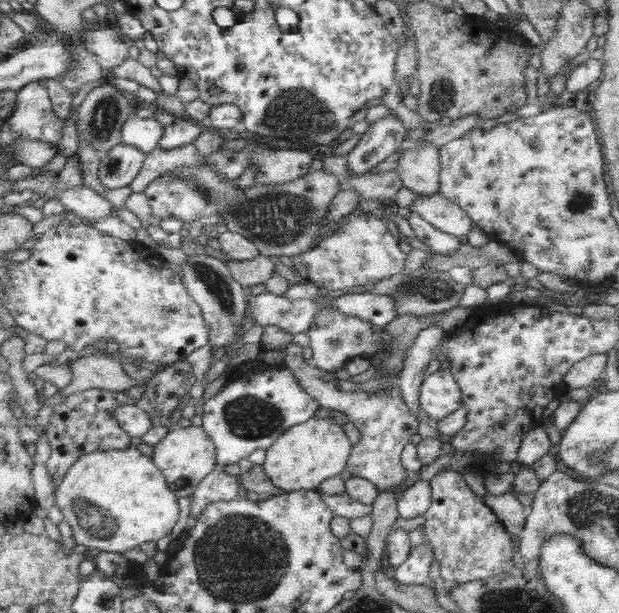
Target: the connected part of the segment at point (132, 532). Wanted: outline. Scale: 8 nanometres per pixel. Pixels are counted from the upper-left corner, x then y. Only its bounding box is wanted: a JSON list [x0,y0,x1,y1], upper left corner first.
[56,447,181,554]

